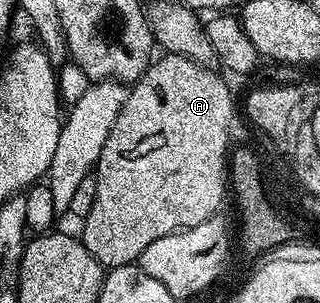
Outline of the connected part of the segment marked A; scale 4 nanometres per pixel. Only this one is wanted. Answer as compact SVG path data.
M163 53L162 58L155 57L146 71L136 79L129 87L126 102L122 105L120 116L108 136L104 140L104 152L100 152L100 160L96 167L96 181L94 184L94 203L90 213L85 215L86 227L80 231L82 242L96 256L96 260L104 268L115 266L129 266L141 259L144 248L152 244L152 240L160 240L160 236L177 234L179 230L187 230L189 226L200 224L204 220L215 217L222 206L222 201L228 198L228 149L226 145L230 142L230 121L234 118L234 98L226 87L226 82L221 78L223 75L217 69L209 66L200 66L191 58L184 55Z

